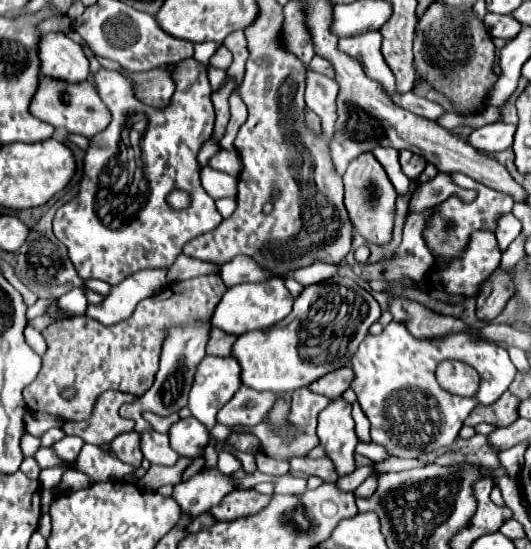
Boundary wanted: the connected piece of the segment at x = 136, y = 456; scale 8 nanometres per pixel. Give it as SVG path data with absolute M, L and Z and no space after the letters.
M132 430L132 432L118 434L118 436L112 440L110 448L112 448L112 454L114 454L118 460L122 460L122 462L126 462L126 464L130 464L130 466L134 466L134 468L140 466L140 462L142 462L142 452L140 452L140 436L138 436L138 432Z

